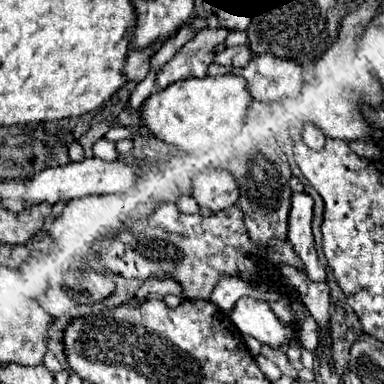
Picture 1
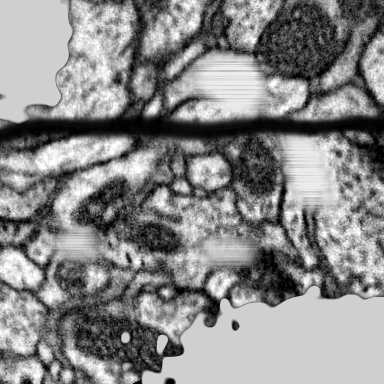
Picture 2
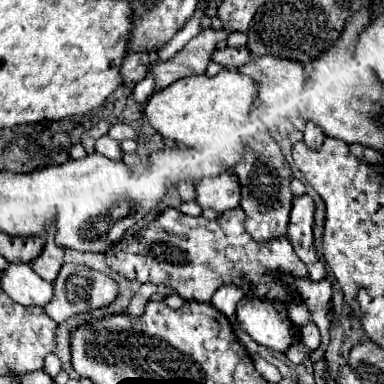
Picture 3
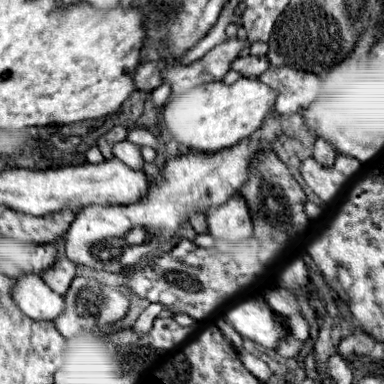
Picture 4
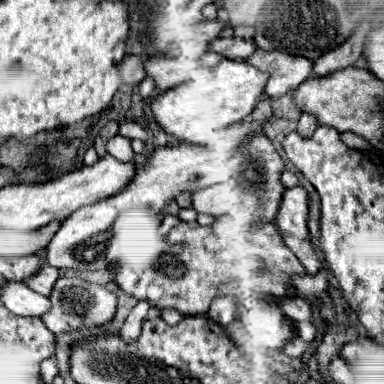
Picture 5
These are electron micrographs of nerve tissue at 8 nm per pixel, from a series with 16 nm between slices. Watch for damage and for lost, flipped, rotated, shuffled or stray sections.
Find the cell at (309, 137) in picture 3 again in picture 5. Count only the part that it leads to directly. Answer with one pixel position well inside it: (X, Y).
(307, 126)

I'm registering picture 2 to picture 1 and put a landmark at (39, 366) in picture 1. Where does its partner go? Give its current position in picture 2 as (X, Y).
(32, 355)

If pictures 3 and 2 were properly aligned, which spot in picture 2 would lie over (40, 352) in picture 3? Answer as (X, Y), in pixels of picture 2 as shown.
(34, 338)

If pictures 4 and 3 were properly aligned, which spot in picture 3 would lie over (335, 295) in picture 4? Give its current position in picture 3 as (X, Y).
(351, 311)

